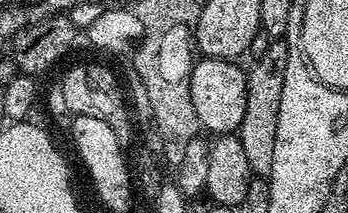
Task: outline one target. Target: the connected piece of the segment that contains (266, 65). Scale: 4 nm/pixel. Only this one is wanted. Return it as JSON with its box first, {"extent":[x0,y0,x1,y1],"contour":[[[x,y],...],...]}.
{"extent":[238,39,290,175],"contour":[[[272,39],[264,60],[255,62],[247,70],[248,90],[246,91],[246,115],[242,115],[242,123],[238,136],[242,148],[246,151],[246,159],[250,163],[253,174],[268,175],[274,163],[274,139],[278,135],[278,111],[282,103],[282,87],[288,66],[290,45],[284,39]]]}

